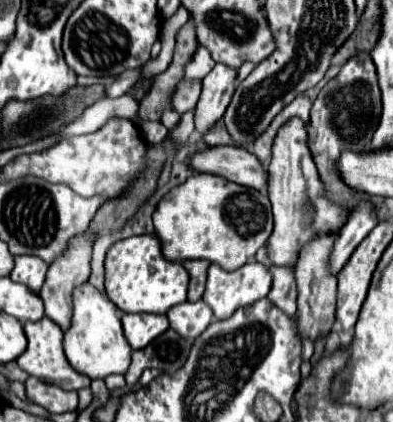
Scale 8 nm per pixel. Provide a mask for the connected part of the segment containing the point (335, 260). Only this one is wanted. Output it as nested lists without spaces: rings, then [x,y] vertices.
[[[363,202],[355,212],[353,220],[341,228],[339,238],[333,244],[331,256],[329,256],[329,272],[341,272],[347,260],[351,258],[353,250],[359,246],[359,242],[371,232],[371,228],[377,224],[377,218],[371,210],[371,204]]]

